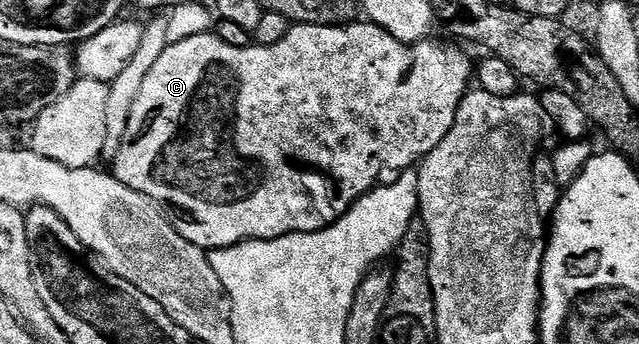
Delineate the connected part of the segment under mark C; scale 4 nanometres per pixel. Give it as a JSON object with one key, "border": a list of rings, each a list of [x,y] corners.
{"border":[[[370,22],[349,24],[295,24],[273,46],[238,48],[221,42],[221,38],[206,32],[197,38],[185,38],[185,42],[168,44],[165,54],[157,63],[145,82],[141,82],[141,94],[133,102],[129,122],[125,126],[123,141],[113,157],[113,174],[124,184],[145,194],[158,204],[169,217],[171,225],[189,242],[198,248],[232,248],[244,240],[276,240],[291,232],[319,232],[328,224],[340,220],[355,205],[355,201],[380,183],[382,172],[398,174],[411,170],[439,145],[441,138],[449,134],[459,109],[459,103],[469,91],[467,83],[473,80],[473,62],[459,48],[446,48],[443,44],[420,42],[406,44],[381,26]]]}

